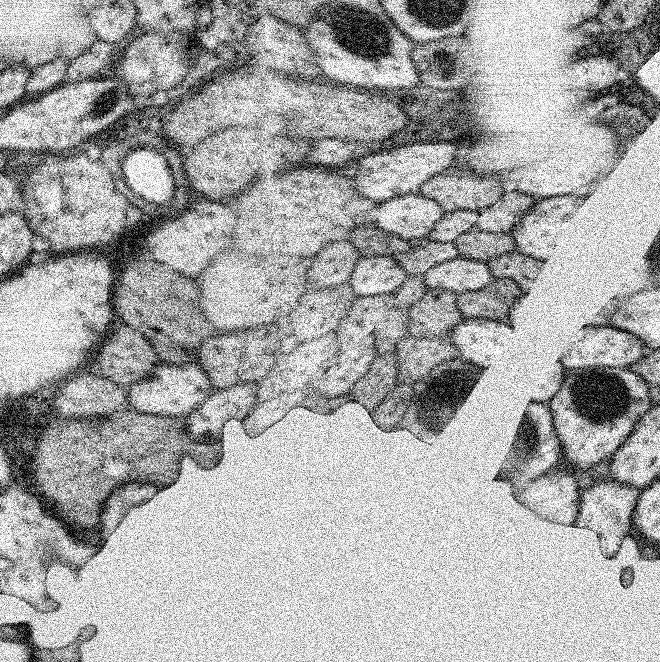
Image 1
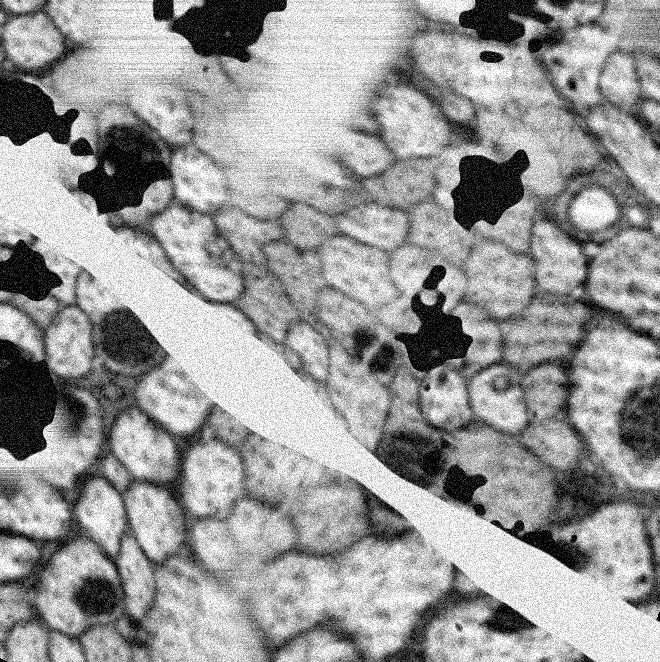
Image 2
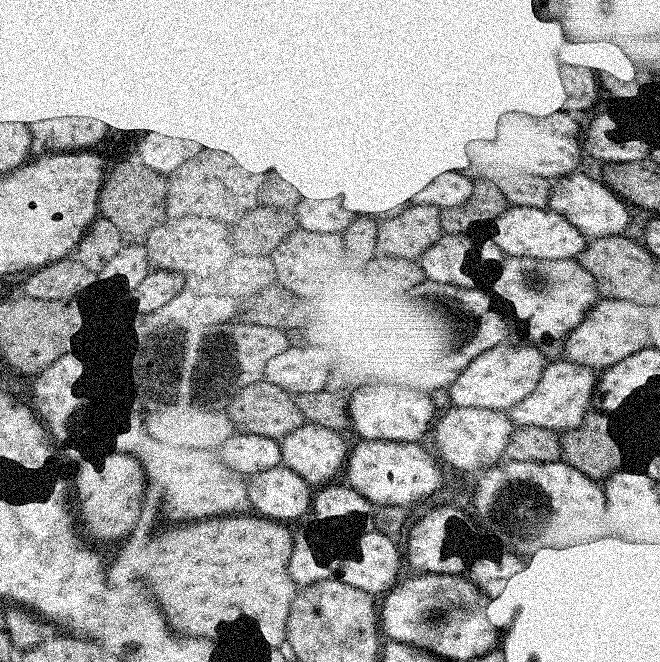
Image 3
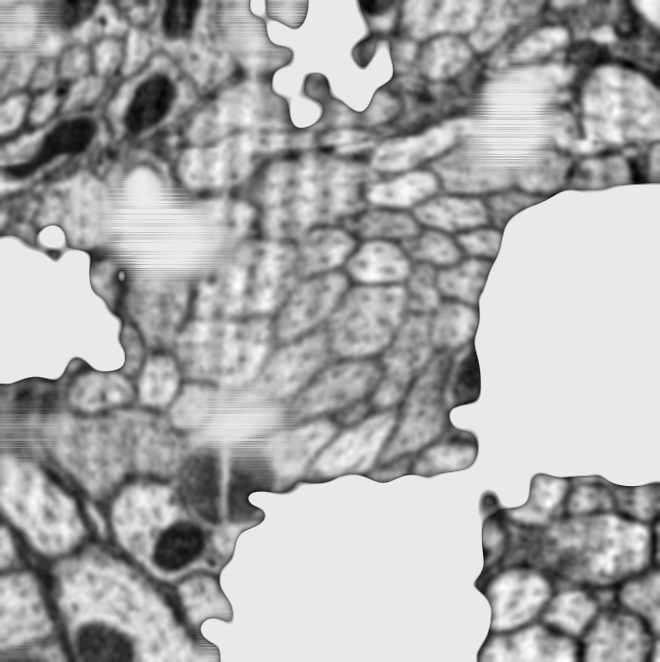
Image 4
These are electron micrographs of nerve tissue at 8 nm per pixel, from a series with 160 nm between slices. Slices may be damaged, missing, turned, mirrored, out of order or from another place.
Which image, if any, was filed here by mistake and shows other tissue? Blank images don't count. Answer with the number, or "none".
none

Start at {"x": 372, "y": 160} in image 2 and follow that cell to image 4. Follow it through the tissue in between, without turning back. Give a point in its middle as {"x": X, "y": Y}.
{"x": 400, "y": 194}

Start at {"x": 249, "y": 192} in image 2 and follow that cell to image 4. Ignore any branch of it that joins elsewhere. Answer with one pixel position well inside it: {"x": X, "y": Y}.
{"x": 473, "y": 283}

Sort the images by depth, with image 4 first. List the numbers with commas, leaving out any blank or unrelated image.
4, 3, 1, 2

